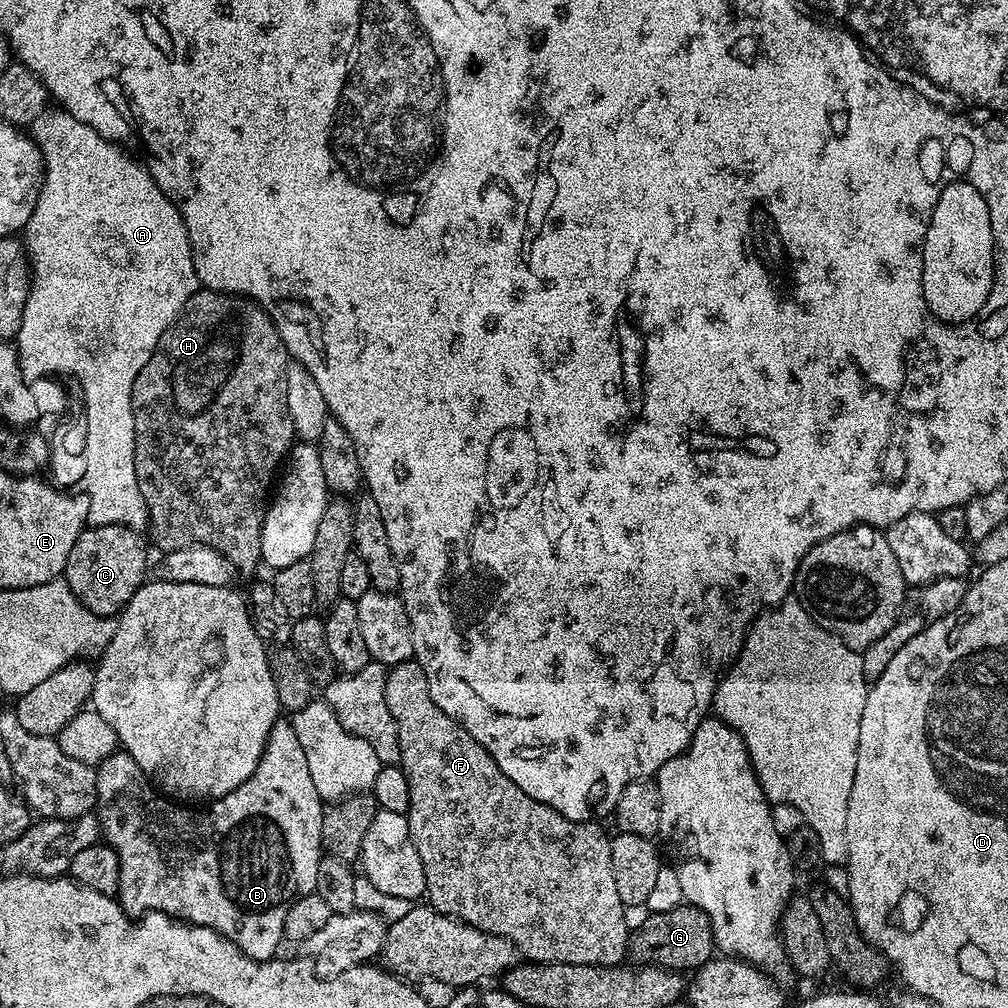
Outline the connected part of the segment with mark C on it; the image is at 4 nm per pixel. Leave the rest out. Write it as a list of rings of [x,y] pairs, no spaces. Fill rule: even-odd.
[[[97,523],[85,527],[84,532],[70,549],[70,558],[66,558],[63,580],[70,590],[90,610],[99,616],[115,617],[134,598],[134,594],[146,583],[150,572],[148,548],[145,537],[128,527],[127,524]]]

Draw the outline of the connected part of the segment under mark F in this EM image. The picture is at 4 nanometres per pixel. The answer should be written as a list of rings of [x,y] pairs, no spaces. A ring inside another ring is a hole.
[[[415,659],[407,660],[401,664],[393,664],[388,668],[386,678],[386,706],[390,706],[390,714],[396,723],[398,730],[398,742],[400,743],[399,767],[404,769],[406,778],[410,782],[410,806],[407,810],[408,829],[410,838],[418,850],[418,858],[422,858],[422,866],[426,874],[426,900],[431,907],[442,913],[443,916],[452,916],[464,924],[474,926],[483,932],[489,932],[495,936],[501,936],[510,941],[517,953],[525,961],[537,964],[585,964],[592,967],[614,967],[623,965],[628,952],[628,936],[626,928],[624,932],[624,912],[626,905],[622,898],[618,898],[618,886],[614,886],[614,874],[612,873],[612,846],[609,833],[604,833],[596,822],[574,822],[558,810],[530,798],[494,762],[491,754],[484,749],[465,728],[460,727],[457,721],[452,720],[430,698],[428,679],[424,669],[416,663]]]

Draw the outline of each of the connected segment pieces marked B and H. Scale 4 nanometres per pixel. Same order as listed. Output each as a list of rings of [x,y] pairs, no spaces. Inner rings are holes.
[[[284,718],[277,720],[270,730],[268,745],[254,774],[250,774],[238,790],[230,790],[230,794],[222,799],[201,807],[204,808],[201,812],[195,812],[192,809],[195,807],[173,802],[157,791],[153,781],[126,751],[113,752],[96,768],[100,831],[106,843],[118,854],[118,899],[125,912],[133,918],[146,912],[165,912],[185,924],[213,928],[252,960],[271,960],[279,953],[276,951],[284,940],[289,904],[297,896],[311,896],[316,891],[325,807],[318,790],[314,790],[298,736],[294,734],[292,724]]]
[[[201,287],[195,292],[180,311],[180,317],[162,334],[150,362],[142,366],[132,387],[132,413],[136,423],[134,470],[138,478],[138,490],[142,490],[142,498],[148,511],[146,532],[150,540],[152,535],[151,543],[156,543],[161,553],[173,552],[182,546],[201,544],[218,550],[218,554],[225,556],[239,575],[241,572],[242,575],[248,576],[256,567],[261,567],[260,531],[264,513],[270,503],[270,489],[277,479],[278,469],[285,463],[297,439],[294,426],[290,422],[290,410],[286,406],[286,370],[289,363],[288,351],[274,322],[259,304],[243,296],[214,292],[211,288]]]

